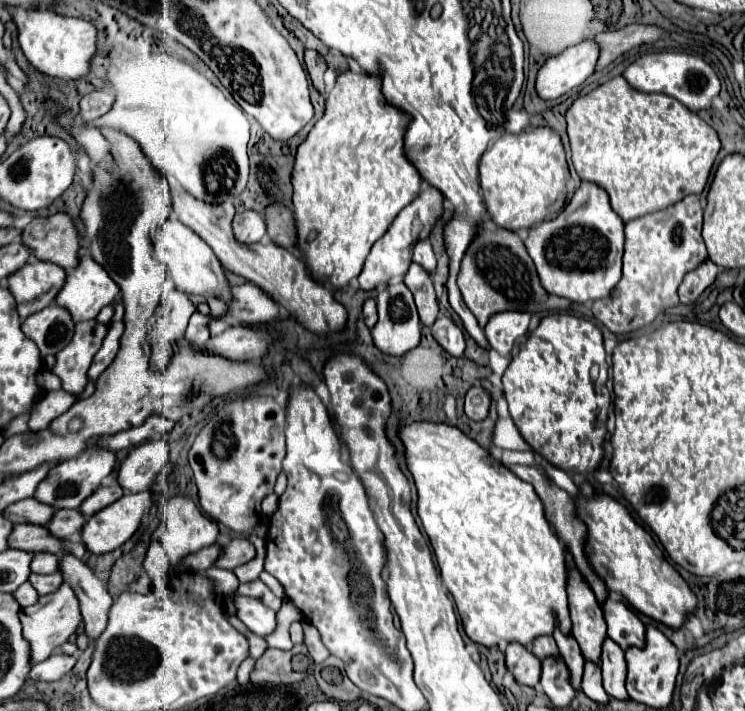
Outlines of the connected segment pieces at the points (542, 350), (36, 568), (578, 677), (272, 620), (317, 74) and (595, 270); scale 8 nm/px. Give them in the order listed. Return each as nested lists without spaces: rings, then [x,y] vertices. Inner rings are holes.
[[[550,314],[540,320],[540,326],[528,336],[520,346],[518,356],[512,358],[510,366],[502,376],[504,398],[510,408],[510,416],[522,434],[522,438],[532,446],[534,452],[544,456],[552,466],[564,472],[594,474],[604,460],[604,438],[606,438],[606,418],[610,406],[610,394],[606,388],[606,352],[602,346],[602,332],[588,320],[576,318],[572,314]],[[592,364],[600,366],[598,392],[590,380]]]
[[[36,552],[30,562],[30,570],[36,574],[52,574],[58,570],[58,556],[50,552]]]
[[[560,630],[554,632],[554,640],[558,644],[560,656],[564,658],[568,672],[570,672],[570,684],[574,690],[580,690],[580,682],[582,682],[582,672],[584,672],[584,658],[580,654],[578,642],[574,640],[574,636],[564,636]]]
[[[236,594],[238,618],[258,636],[268,636],[276,630],[276,612],[258,598]]]
[[[306,50],[304,60],[306,60],[306,68],[308,68],[308,74],[310,74],[312,86],[314,86],[314,88],[324,88],[326,60],[324,60],[318,52],[314,52],[314,50]]]
[[[582,182],[568,206],[554,218],[528,230],[526,250],[536,264],[540,282],[550,294],[584,304],[606,298],[622,278],[624,222],[610,208],[604,188]]]

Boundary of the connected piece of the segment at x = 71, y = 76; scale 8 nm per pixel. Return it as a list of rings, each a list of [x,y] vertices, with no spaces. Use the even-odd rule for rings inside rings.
[[[14,8],[12,18],[18,26],[18,44],[26,60],[44,76],[58,80],[78,80],[90,72],[90,62],[96,54],[96,28],[82,18],[60,16],[46,10]]]

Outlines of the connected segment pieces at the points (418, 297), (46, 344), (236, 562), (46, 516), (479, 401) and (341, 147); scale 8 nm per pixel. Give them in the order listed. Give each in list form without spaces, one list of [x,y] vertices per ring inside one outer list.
[[[410,264],[408,272],[404,274],[404,284],[414,294],[420,322],[424,326],[432,326],[436,316],[438,316],[438,302],[436,302],[436,292],[434,292],[434,286],[432,286],[428,272],[420,270],[420,266],[416,266],[416,264]]]
[[[52,302],[44,310],[28,316],[22,322],[22,332],[34,340],[38,350],[42,350],[42,356],[48,356],[56,354],[72,340],[74,322],[66,308]]]
[[[232,538],[228,542],[224,542],[222,546],[222,552],[216,560],[216,568],[228,568],[228,570],[234,570],[236,566],[242,566],[246,564],[248,560],[252,560],[256,554],[254,546],[246,540],[246,538]]]
[[[36,498],[18,500],[4,510],[4,518],[8,518],[14,524],[42,524],[42,526],[46,526],[50,522],[52,514],[54,514],[52,506],[44,506],[42,502],[36,502]]]
[[[472,386],[466,394],[464,410],[472,420],[484,420],[490,408],[490,394],[482,386]]]
[[[346,70],[336,78],[334,88],[328,92],[326,112],[316,122],[308,138],[300,144],[292,172],[292,200],[296,228],[300,234],[300,252],[316,280],[328,282],[334,288],[344,288],[360,274],[370,248],[380,236],[384,236],[392,224],[392,218],[396,218],[396,214],[416,198],[422,176],[404,152],[404,134],[408,130],[408,122],[410,114],[404,114],[404,110],[388,104],[384,98],[378,76]]]

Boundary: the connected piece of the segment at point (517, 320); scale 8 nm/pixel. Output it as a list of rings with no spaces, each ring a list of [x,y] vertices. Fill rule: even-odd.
[[[500,312],[494,314],[484,328],[486,338],[490,342],[490,348],[494,348],[498,354],[506,356],[510,354],[516,338],[524,336],[528,332],[530,314],[528,312]]]

